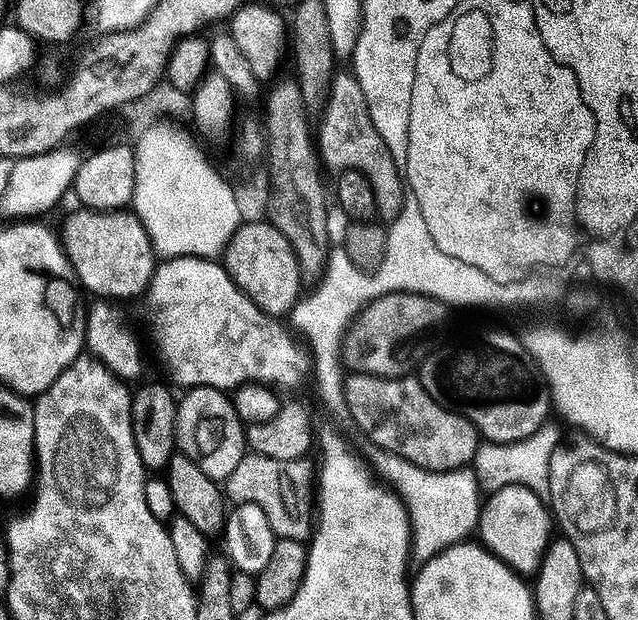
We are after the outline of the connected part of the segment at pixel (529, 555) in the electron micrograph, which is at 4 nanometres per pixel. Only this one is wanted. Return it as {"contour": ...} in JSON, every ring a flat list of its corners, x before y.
{"contour":[[506,486,483,501,478,540,506,566,525,578,535,577,554,539,554,517,545,497,526,486]]}

